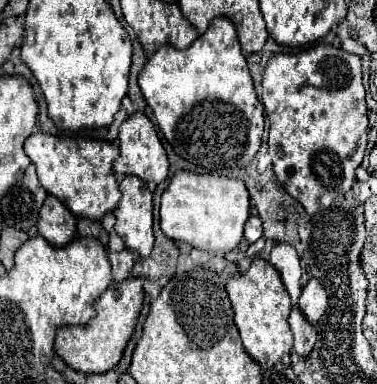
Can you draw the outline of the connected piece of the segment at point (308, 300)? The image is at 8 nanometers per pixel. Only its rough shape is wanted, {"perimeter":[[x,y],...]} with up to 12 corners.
{"perimeter":[[310,279],[298,309],[314,325],[324,315],[328,295],[318,279]]}

